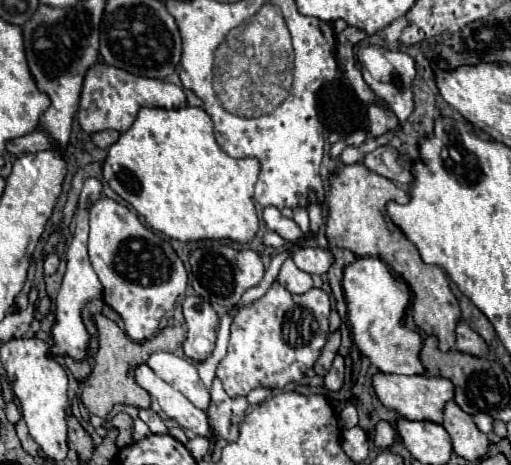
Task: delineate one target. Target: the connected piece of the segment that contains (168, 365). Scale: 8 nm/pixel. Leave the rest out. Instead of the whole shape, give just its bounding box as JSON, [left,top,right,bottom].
[148,351,210,411]

